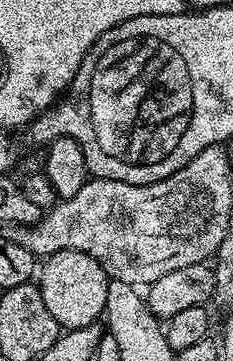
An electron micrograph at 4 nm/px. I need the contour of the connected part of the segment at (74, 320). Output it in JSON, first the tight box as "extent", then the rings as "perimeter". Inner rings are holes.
{"extent":[39,250,109,329],"perimeter":[[[63,250],[44,257],[39,268],[39,287],[51,318],[62,329],[86,328],[104,317],[109,275],[91,258],[75,250]],[[41,276],[41,280],[40,280]]]}

